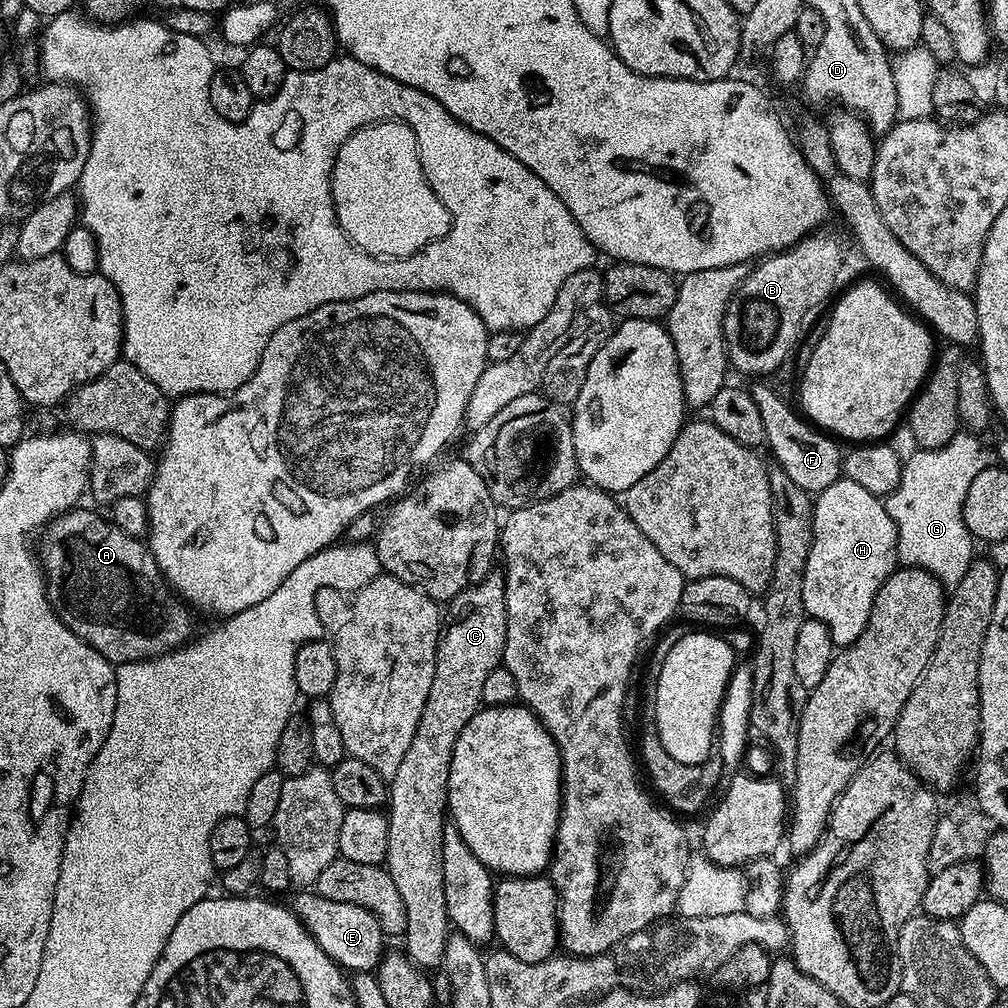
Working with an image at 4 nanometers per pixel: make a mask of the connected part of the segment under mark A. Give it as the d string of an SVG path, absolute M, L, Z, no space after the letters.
M77 506L67 512L60 513L51 524L43 529L42 535L44 537L40 540L40 548L38 544L38 563L41 572L44 573L44 593L48 595L48 601L54 610L54 614L70 630L74 630L74 634L78 634L78 638L82 638L82 642L86 642L91 648L98 650L98 654L102 654L102 658L109 660L113 666L138 662L139 660L153 660L155 656L163 656L165 652L175 652L177 648L184 647L194 636L194 633L192 633L193 613L190 611L189 605L185 604L173 592L172 585L164 579L156 560L148 550L147 543L143 539L136 539L124 534L119 526L109 522L105 517L104 521L98 513L91 512L90 509L84 507Z

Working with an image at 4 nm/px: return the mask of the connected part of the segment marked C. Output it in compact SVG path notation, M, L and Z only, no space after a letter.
M499 571L489 572L485 580L480 580L476 584L469 584L468 589L452 599L450 602L452 613L447 613L446 623L443 625L438 650L436 651L436 661L434 662L434 682L430 682L430 694L426 698L426 706L422 706L422 718L418 722L418 730L414 730L414 742L410 742L410 750L406 750L406 758L402 758L402 766L398 766L398 774L390 781L390 791L386 805L386 815L388 818L388 845L386 846L386 858L384 864L388 869L390 878L394 878L394 886L398 886L398 894L402 894L402 903L406 906L406 930L402 937L403 951L409 960L421 969L435 969L443 961L444 947L450 935L450 921L446 910L446 886L442 886L442 834L446 823L446 813L448 811L448 779L450 778L450 762L454 754L454 742L458 742L458 734L466 730L466 722L474 718L474 714L482 707L482 682L486 682L490 670L501 667L504 658L504 647L506 646L506 602L504 601L504 577Z

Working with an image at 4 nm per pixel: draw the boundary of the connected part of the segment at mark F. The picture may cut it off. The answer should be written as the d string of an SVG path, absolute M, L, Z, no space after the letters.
M764 382L753 383L750 391L762 414L762 426L766 426L766 448L772 451L771 459L790 474L790 479L809 494L826 490L842 476L842 449L829 433L813 426L795 407L791 408L782 397L776 396Z

